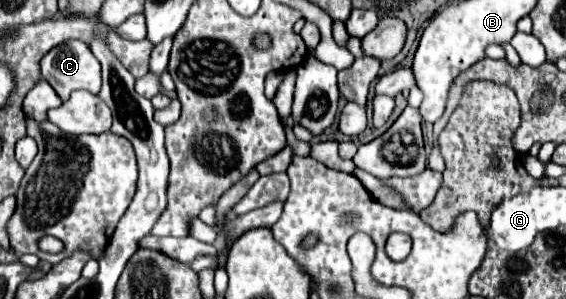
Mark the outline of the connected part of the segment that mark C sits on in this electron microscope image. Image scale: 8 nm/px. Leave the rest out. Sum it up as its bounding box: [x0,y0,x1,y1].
[40,40,100,100]

